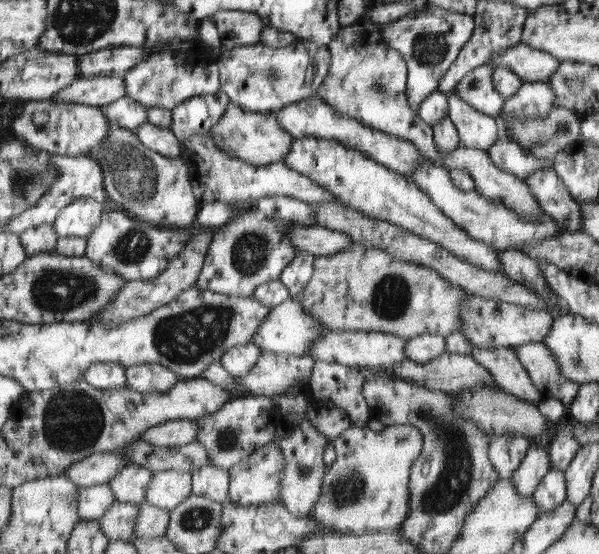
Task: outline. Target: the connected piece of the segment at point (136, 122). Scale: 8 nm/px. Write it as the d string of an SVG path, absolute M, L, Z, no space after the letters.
M124 97L102 107L109 124L116 124L120 128L138 130L138 127L148 121L148 110L140 102Z

